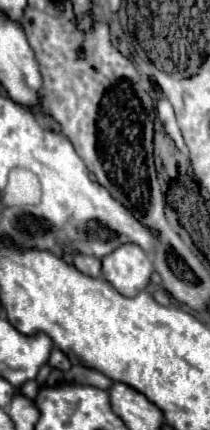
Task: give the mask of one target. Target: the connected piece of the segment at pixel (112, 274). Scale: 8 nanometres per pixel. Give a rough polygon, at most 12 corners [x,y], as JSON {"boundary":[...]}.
{"boundary":[[122,244],[102,258],[102,276],[122,296],[150,282],[150,256]]}

